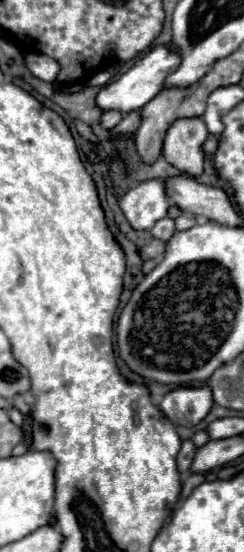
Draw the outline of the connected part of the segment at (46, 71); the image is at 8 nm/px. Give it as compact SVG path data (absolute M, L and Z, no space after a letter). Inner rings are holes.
M28 53L26 65L36 77L40 77L42 81L50 81L50 83L56 81L56 75L60 73L60 63L52 61L52 57L42 55L42 53Z

